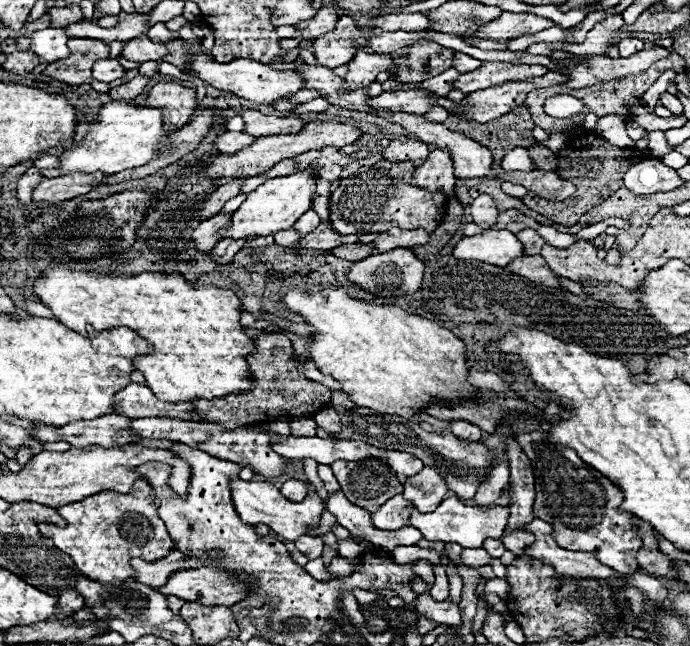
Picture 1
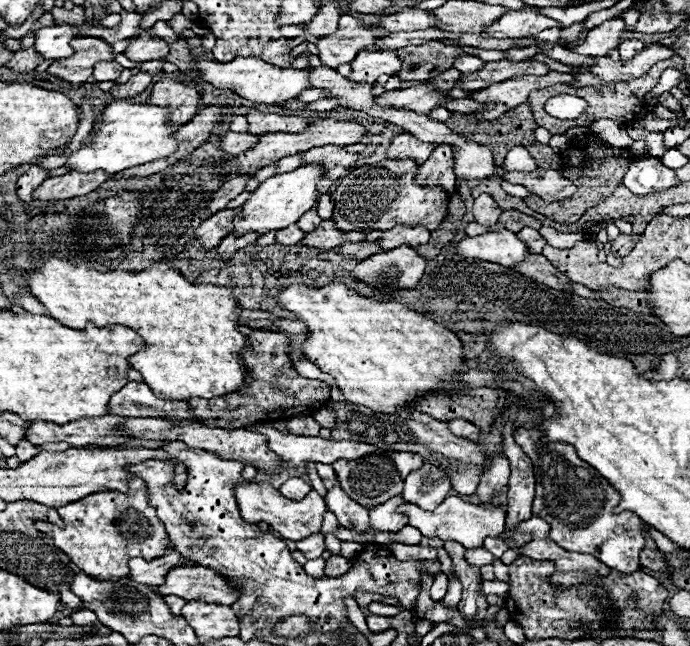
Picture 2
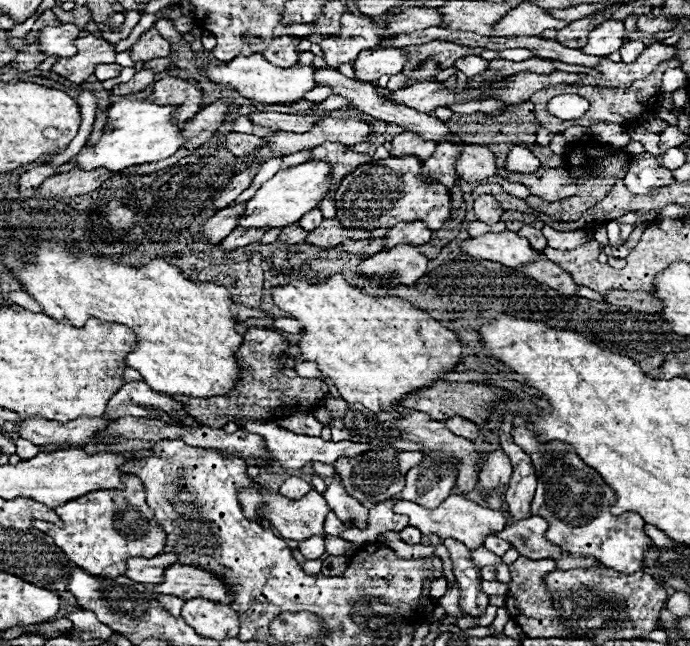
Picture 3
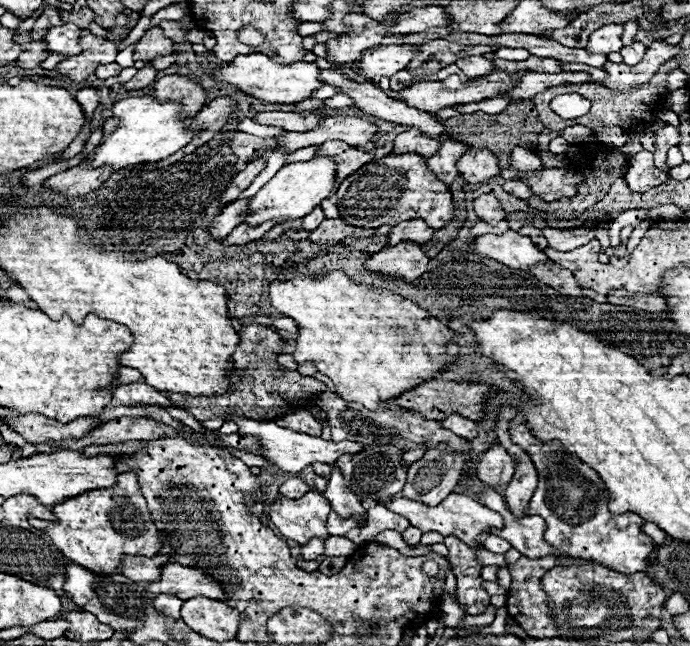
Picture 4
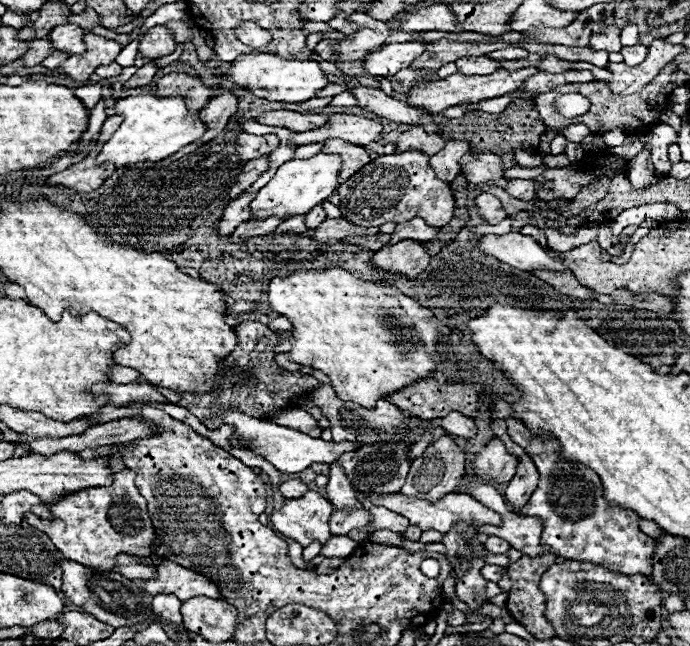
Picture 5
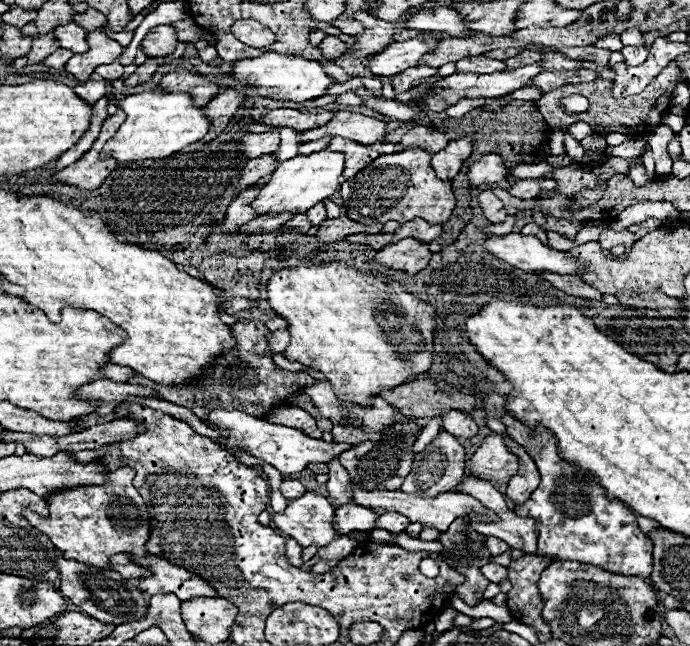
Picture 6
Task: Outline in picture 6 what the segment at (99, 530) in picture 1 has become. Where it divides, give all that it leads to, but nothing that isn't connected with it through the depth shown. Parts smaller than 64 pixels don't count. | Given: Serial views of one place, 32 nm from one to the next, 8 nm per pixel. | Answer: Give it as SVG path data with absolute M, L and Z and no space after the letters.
M124 466L116 472L108 472L110 482L102 486L82 486L74 490L58 492L48 498L50 516L42 518L30 510L24 510L26 520L50 536L54 546L62 550L64 558L96 566L110 568L110 556L120 552L132 552L134 556L146 556L146 544L150 540L150 524L144 498L132 486L134 472Z

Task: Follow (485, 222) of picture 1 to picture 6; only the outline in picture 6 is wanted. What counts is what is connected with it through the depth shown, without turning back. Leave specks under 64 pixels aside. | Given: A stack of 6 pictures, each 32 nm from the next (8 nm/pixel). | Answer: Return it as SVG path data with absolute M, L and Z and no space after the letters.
M482 190L480 196L478 196L478 204L484 212L484 216L492 222L492 224L498 224L498 222L504 222L506 220L506 210L500 202L500 198L496 198L490 190Z

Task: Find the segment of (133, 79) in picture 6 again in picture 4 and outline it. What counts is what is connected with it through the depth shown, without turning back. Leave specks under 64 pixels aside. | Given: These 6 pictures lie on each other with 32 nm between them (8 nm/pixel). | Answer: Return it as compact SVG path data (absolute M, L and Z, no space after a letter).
M144 66L144 68L140 68L136 72L136 76L130 82L116 84L112 90L116 94L124 94L124 92L130 92L130 90L142 90L142 88L146 88L146 86L150 86L154 82L154 76L156 76L156 70L152 66Z

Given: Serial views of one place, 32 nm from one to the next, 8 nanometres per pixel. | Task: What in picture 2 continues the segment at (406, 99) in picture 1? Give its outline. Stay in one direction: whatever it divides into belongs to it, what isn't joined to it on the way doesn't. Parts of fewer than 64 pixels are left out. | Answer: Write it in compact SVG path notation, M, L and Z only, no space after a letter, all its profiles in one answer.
M414 86L406 90L390 90L380 94L376 104L392 104L392 108L412 108L412 112L428 114L434 106L440 106L442 100L452 100L448 94L438 94L432 86Z

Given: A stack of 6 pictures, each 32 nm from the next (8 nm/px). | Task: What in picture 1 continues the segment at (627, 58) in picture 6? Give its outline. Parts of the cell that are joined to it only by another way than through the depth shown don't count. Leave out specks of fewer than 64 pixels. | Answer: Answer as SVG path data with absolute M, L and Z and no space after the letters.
M624 38L624 40L620 40L616 46L618 46L620 56L632 56L634 52L638 52L638 50L644 48L644 42L638 40L638 38Z

